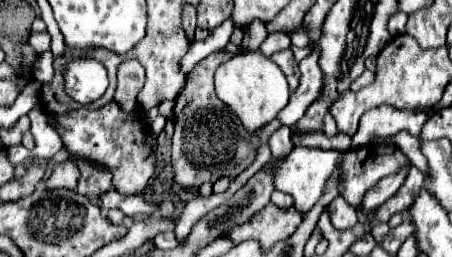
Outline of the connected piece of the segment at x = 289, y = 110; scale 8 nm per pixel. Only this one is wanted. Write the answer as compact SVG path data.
M310 40L310 46L314 48L304 60L300 60L300 86L298 90L290 96L290 102L286 104L286 108L278 114L278 120L286 126L294 126L304 112L320 98L322 94L322 70L318 64L320 58L320 48L316 46L316 40Z

